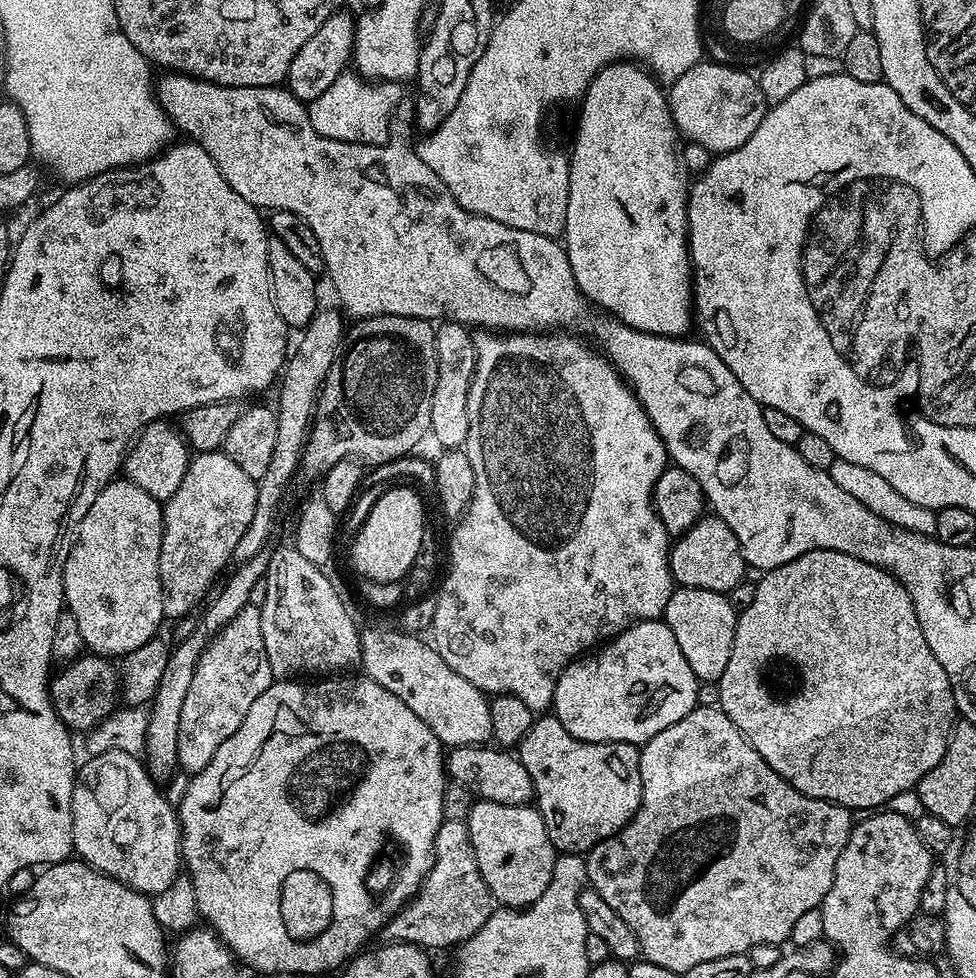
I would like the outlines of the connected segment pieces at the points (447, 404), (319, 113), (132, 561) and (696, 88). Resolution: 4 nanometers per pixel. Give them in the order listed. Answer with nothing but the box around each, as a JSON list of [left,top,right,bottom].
[[430,323,476,450],[307,70,401,144],[64,478,166,658],[666,58,770,154]]

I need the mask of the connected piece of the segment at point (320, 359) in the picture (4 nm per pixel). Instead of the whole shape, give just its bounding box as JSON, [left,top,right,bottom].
[233,309,346,563]

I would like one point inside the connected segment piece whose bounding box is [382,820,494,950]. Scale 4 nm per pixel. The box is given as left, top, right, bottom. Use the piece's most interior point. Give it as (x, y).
(453, 903)

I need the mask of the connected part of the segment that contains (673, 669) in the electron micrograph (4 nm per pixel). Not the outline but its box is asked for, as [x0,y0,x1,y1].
[551,619,697,746]

